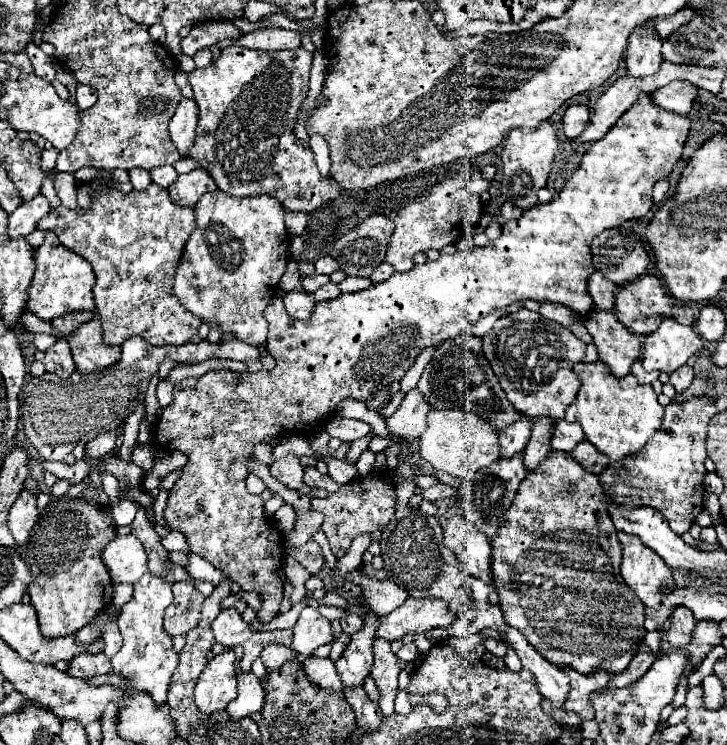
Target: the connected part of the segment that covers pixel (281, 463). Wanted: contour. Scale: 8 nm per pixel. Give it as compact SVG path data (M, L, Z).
M286 455L282 459L276 459L270 463L270 473L288 489L298 489L304 485L304 467L300 465L296 455Z

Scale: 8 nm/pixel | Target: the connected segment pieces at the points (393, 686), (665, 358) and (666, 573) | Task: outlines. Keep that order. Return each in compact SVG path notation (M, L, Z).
M374 639L374 665L372 665L372 677L376 681L376 687L380 691L378 707L382 715L394 713L394 697L398 693L398 657L392 653L390 643L384 639Z
M662 319L660 327L644 337L642 365L646 371L672 373L686 365L688 357L704 347L700 335L674 319Z
M617 533L622 544L622 563L620 573L624 581L636 591L640 601L650 609L660 609L662 593L676 589L670 569L652 549L642 545L638 537Z

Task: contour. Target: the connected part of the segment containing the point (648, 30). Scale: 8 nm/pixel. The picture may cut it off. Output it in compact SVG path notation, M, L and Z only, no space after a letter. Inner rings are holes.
M642 25L642 29L634 29L625 51L626 71L636 77L644 77L656 73L662 63L662 39L654 25Z

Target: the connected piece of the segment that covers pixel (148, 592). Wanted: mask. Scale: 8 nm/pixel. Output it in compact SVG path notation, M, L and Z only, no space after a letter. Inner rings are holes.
M170 567L164 569L164 575L144 573L138 583L134 583L132 599L120 609L118 627L124 637L122 649L112 657L114 673L122 673L128 677L126 693L146 691L152 695L156 705L166 703L166 693L170 685L170 677L178 667L178 653L172 649L172 637L164 631L164 611L172 603L172 589L170 581L166 581L166 573Z

